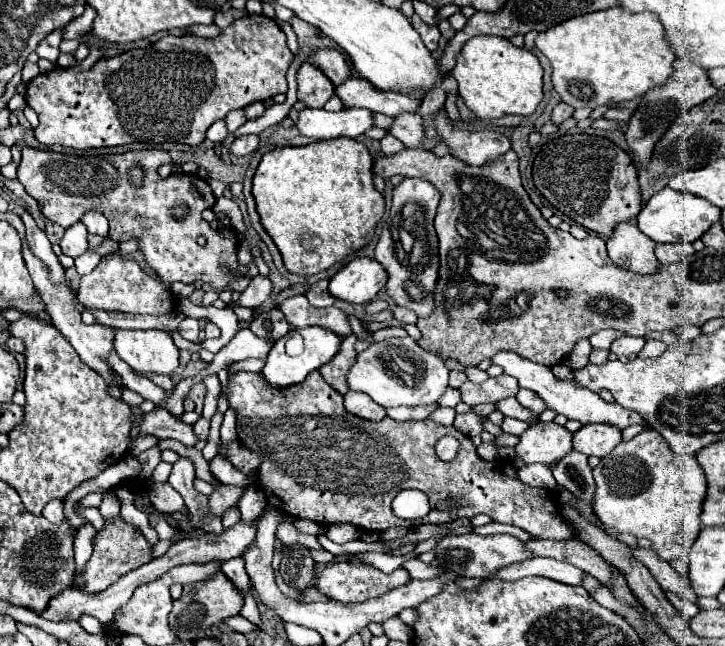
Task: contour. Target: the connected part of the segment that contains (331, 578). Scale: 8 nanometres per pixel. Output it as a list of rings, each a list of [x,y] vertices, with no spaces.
[[[332,563],[320,573],[316,587],[340,603],[364,603],[366,599],[384,595],[410,579],[403,567],[400,577],[392,577],[366,563]]]

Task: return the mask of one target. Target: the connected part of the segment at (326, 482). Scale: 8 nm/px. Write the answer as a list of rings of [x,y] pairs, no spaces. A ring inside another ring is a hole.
[[[238,371],[228,377],[228,387],[222,389],[220,395],[228,397],[230,407],[236,411],[238,419],[238,437],[242,445],[260,455],[262,463],[258,467],[258,487],[266,495],[268,505],[278,507],[286,515],[294,515],[300,519],[310,519],[322,525],[330,523],[352,523],[364,531],[386,531],[388,527],[418,527],[424,523],[450,523],[458,517],[472,517],[478,513],[486,513],[492,521],[508,523],[524,529],[532,537],[538,539],[578,539],[576,529],[560,515],[558,495],[554,491],[530,487],[518,479],[518,469],[512,461],[484,461],[478,457],[474,443],[470,437],[460,433],[454,427],[442,427],[430,419],[426,421],[404,421],[398,423],[390,417],[382,421],[366,421],[346,411],[344,395],[332,389],[320,371],[312,371],[302,383],[290,387],[270,387],[270,383],[262,377],[262,373]],[[444,435],[452,435],[460,441],[458,457],[454,461],[442,461],[436,455],[436,443]],[[400,489],[420,489],[428,495],[432,511],[424,519],[406,521],[398,519],[390,503]],[[454,497],[456,505],[448,511],[438,511],[436,503]]]

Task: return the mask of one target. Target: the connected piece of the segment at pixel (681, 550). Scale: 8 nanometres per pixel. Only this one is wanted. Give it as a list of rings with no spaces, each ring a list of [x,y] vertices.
[[[644,429],[630,441],[622,441],[594,467],[596,495],[594,513],[598,519],[636,539],[648,539],[662,561],[688,555],[700,533],[700,507],[706,495],[706,477],[694,455],[678,455],[666,439]]]

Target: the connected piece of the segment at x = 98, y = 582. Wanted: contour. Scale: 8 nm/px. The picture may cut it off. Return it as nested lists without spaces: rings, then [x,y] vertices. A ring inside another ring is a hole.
[[[120,515],[106,519],[104,529],[98,531],[94,537],[94,553],[84,567],[84,579],[86,579],[84,591],[86,593],[104,591],[112,583],[116,583],[122,575],[130,573],[132,569],[142,567],[148,561],[152,561],[152,545],[144,539],[142,531],[136,525],[124,521]]]

